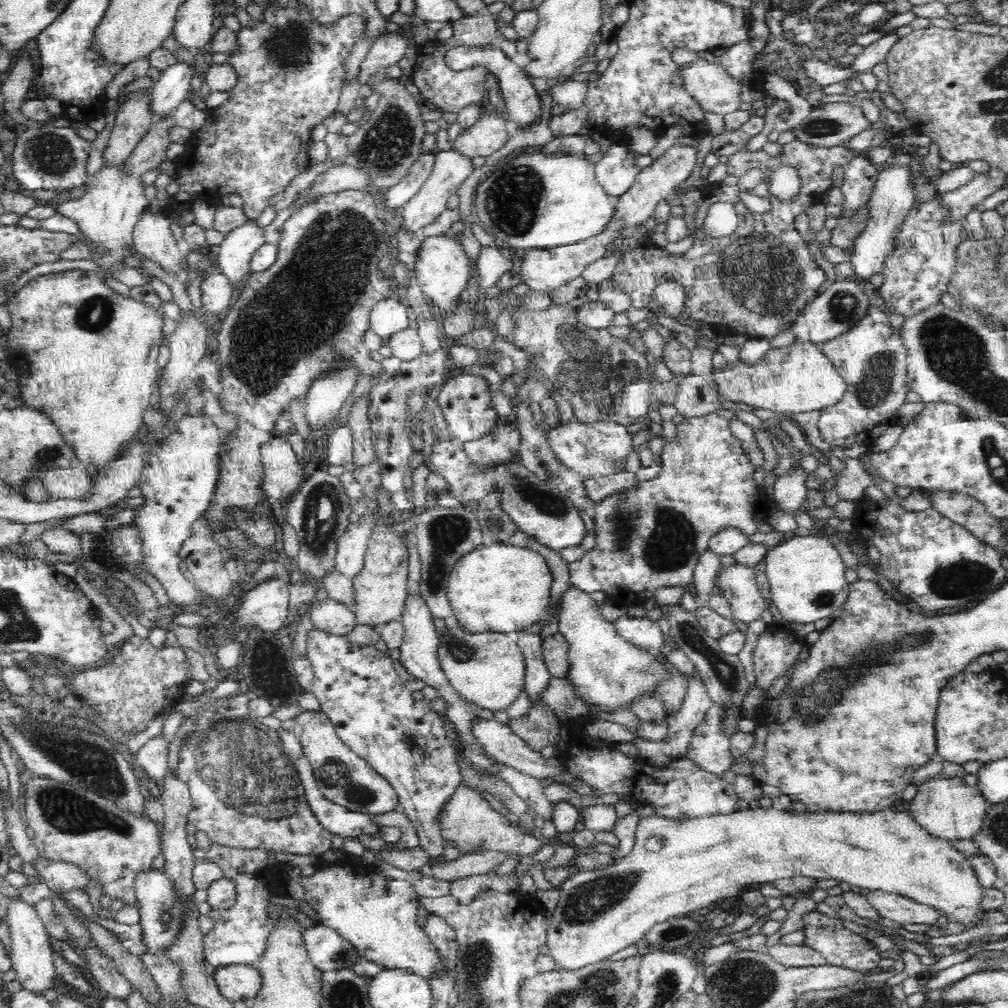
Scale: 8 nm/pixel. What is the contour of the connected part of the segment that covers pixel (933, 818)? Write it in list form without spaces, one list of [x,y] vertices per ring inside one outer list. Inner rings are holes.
[[[940,772],[917,786],[912,800],[906,803],[904,809],[908,810],[918,826],[932,836],[951,841],[970,840],[972,834],[980,828],[986,806],[987,800],[983,797],[982,791],[978,786],[969,786],[962,774],[947,778],[944,772]]]

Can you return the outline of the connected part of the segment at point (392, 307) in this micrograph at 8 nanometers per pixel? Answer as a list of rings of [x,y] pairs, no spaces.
[[[392,297],[381,300],[370,313],[371,329],[380,340],[390,340],[396,333],[408,328],[408,307]]]

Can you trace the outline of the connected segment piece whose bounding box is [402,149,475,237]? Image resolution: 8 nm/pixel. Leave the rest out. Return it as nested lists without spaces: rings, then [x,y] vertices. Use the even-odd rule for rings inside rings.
[[[440,150],[435,155],[436,160],[432,164],[432,170],[428,172],[428,176],[418,194],[402,206],[405,226],[420,233],[422,237],[425,237],[422,234],[422,228],[434,222],[444,212],[448,198],[459,191],[461,184],[475,169],[474,160],[472,160],[474,157],[466,156],[456,150]]]

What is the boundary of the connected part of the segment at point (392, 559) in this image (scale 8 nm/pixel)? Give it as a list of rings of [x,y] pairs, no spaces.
[[[379,524],[372,532],[360,572],[351,577],[352,614],[355,627],[379,630],[386,624],[400,620],[408,587],[409,554],[395,536],[392,527]]]

